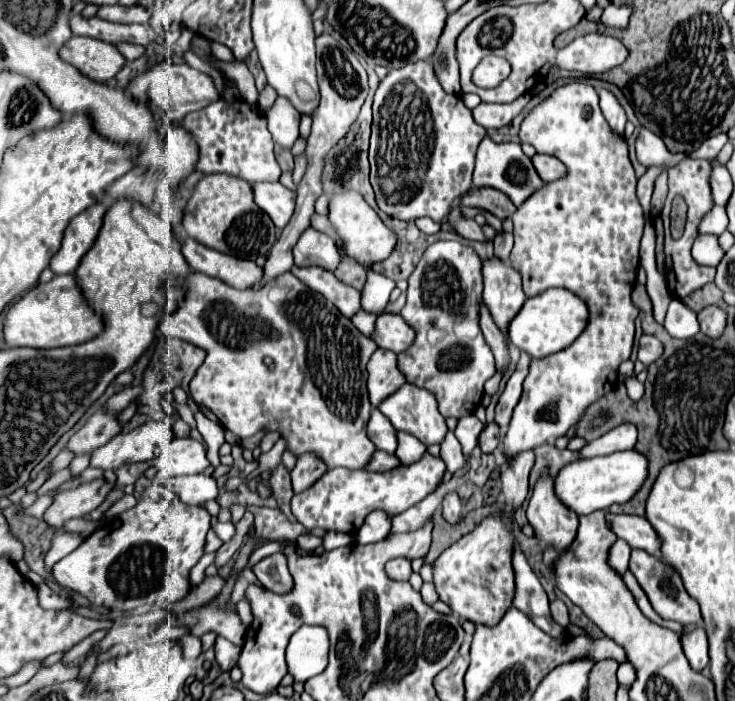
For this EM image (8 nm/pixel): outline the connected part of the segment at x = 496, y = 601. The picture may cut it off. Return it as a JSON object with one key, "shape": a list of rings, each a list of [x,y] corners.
{"shape":[[[510,513],[486,517],[472,533],[448,547],[434,563],[434,587],[446,605],[462,619],[482,625],[496,625],[514,597],[514,575],[510,567],[514,537],[510,533]]]}

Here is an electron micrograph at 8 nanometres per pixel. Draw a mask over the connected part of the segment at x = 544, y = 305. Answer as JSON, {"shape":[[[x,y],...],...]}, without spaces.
{"shape":[[[548,289],[536,297],[530,297],[520,309],[520,315],[512,319],[510,343],[526,351],[530,357],[540,359],[556,351],[562,351],[564,347],[570,347],[582,335],[586,325],[588,325],[588,305],[584,303],[584,299],[580,299],[568,289]]]}

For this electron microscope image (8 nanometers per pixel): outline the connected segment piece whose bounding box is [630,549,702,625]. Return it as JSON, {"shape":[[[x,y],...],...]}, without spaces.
{"shape":[[[634,549],[632,555],[630,555],[630,569],[634,573],[634,577],[638,579],[640,587],[646,591],[654,611],[658,615],[662,615],[662,619],[672,619],[672,621],[678,621],[682,625],[698,625],[702,621],[702,615],[700,615],[700,607],[696,603],[696,599],[692,599],[688,593],[686,593],[686,587],[680,579],[680,575],[676,573],[676,569],[672,565],[666,565],[662,563],[662,559],[654,557],[654,555],[648,555],[646,551],[638,551]]]}

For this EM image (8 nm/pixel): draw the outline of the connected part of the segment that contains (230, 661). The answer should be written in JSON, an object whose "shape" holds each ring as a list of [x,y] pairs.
{"shape":[[[216,637],[216,645],[214,645],[214,649],[216,649],[216,661],[220,663],[220,667],[224,669],[224,671],[230,671],[236,663],[238,663],[238,655],[240,655],[240,647],[236,647],[234,643],[230,643],[228,639],[224,639],[224,637]]]}

